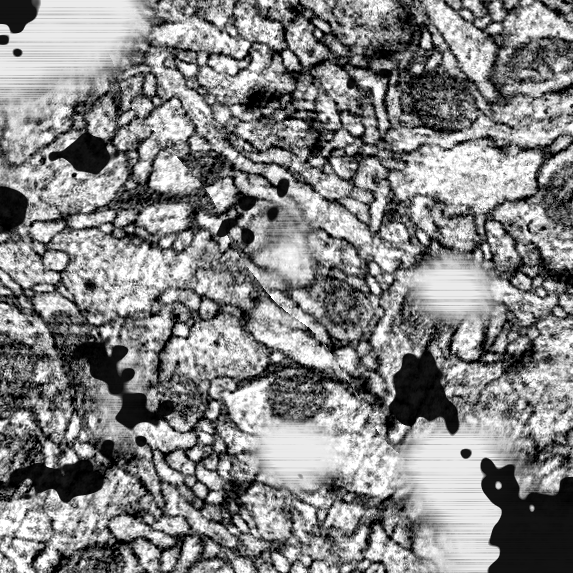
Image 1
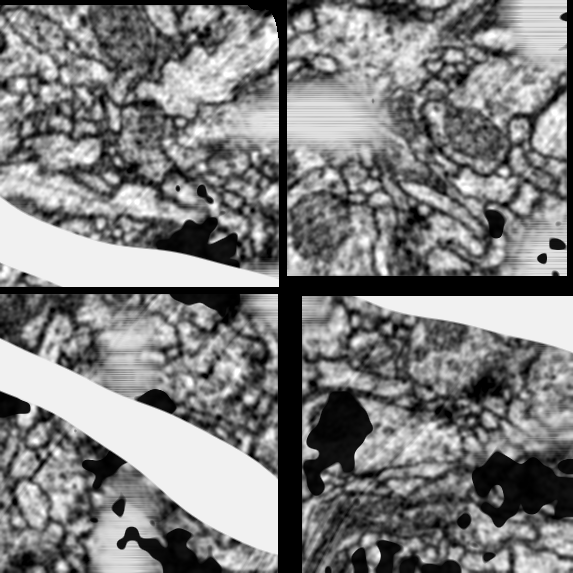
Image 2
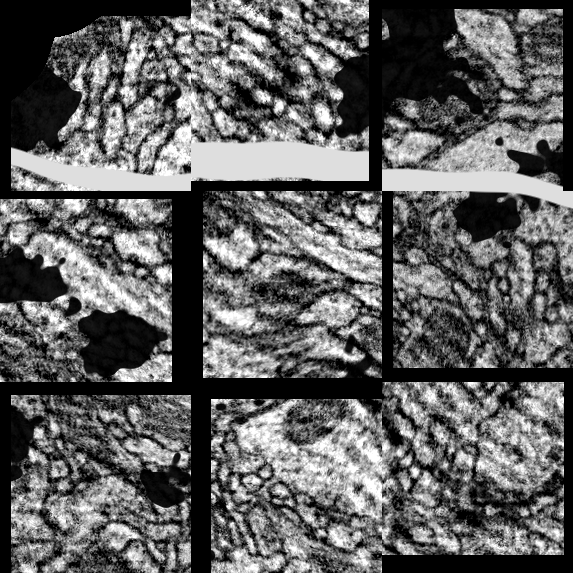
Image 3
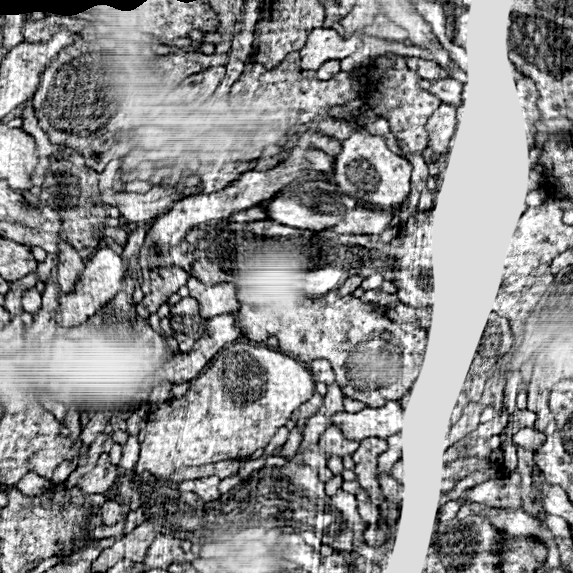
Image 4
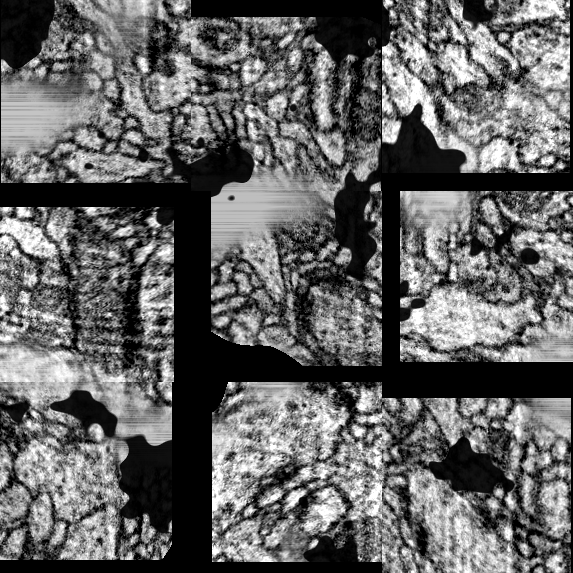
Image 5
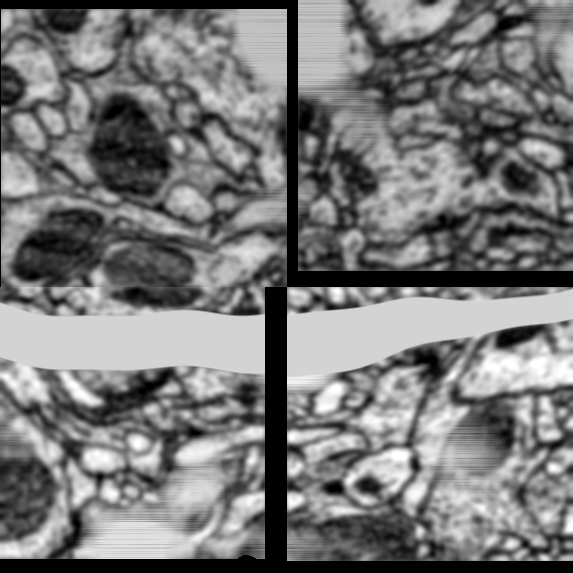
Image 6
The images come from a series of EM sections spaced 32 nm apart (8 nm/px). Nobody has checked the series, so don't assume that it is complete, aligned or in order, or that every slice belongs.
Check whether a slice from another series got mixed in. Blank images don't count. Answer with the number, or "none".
6

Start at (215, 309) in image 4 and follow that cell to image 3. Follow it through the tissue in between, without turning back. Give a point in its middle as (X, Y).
(338, 309)

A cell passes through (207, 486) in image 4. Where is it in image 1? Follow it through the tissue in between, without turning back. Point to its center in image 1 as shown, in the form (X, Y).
(347, 517)

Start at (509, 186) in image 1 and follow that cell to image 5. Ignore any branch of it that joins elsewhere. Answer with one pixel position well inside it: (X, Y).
(451, 316)

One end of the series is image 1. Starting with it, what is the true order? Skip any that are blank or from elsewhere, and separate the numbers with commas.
1, 5, 3, 2, 4

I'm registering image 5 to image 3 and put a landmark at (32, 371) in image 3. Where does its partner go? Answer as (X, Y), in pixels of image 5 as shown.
(96, 314)

